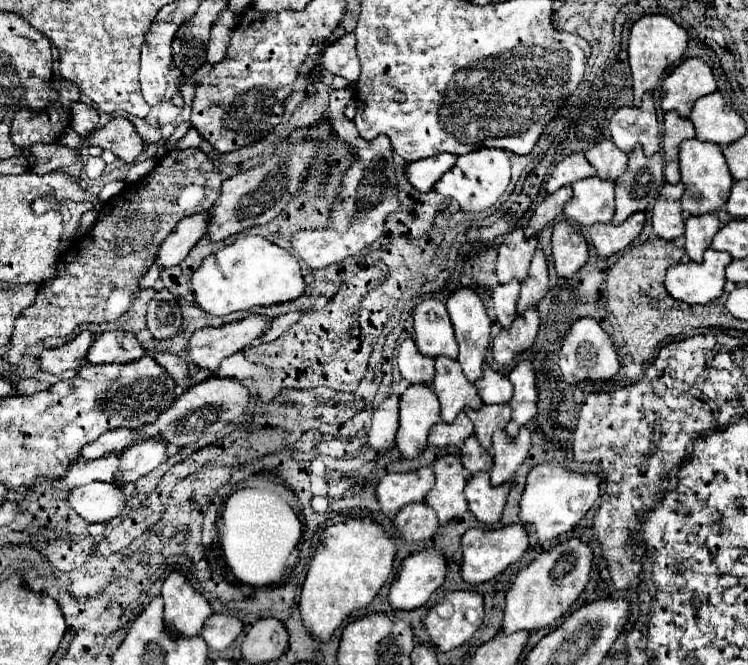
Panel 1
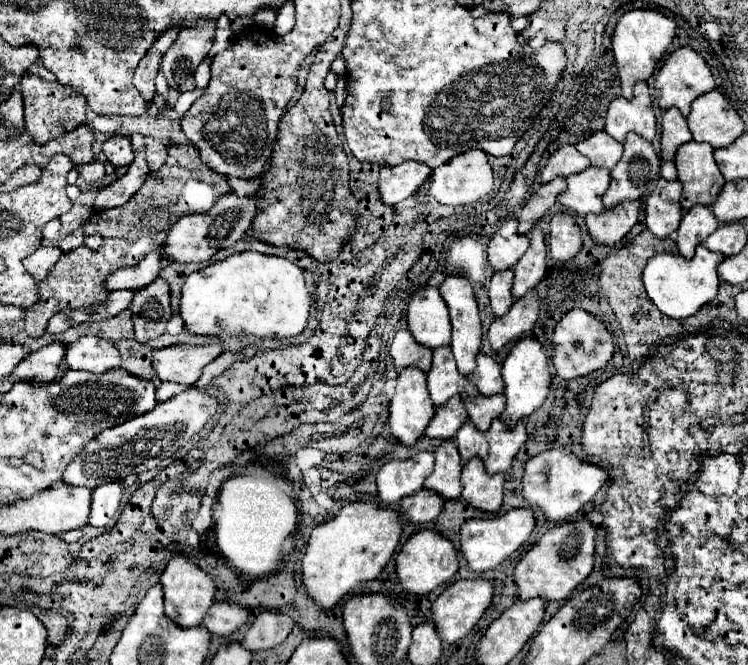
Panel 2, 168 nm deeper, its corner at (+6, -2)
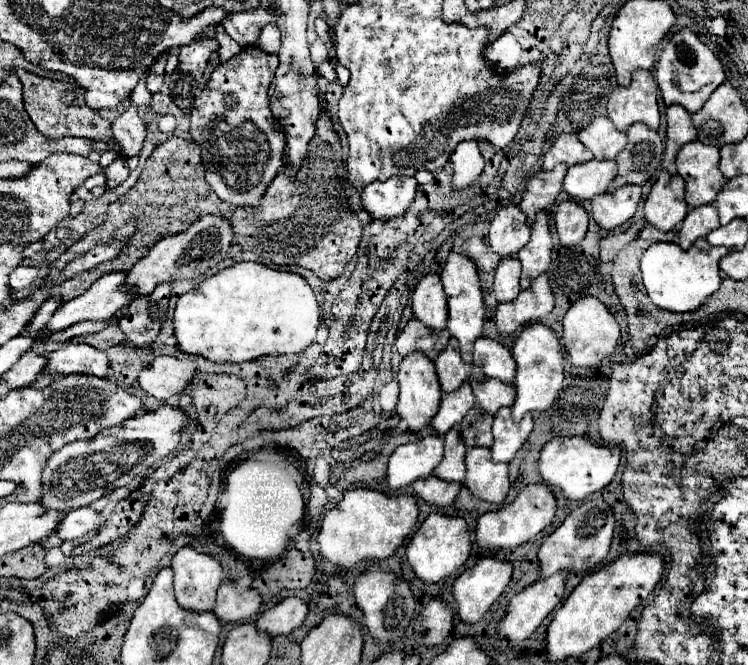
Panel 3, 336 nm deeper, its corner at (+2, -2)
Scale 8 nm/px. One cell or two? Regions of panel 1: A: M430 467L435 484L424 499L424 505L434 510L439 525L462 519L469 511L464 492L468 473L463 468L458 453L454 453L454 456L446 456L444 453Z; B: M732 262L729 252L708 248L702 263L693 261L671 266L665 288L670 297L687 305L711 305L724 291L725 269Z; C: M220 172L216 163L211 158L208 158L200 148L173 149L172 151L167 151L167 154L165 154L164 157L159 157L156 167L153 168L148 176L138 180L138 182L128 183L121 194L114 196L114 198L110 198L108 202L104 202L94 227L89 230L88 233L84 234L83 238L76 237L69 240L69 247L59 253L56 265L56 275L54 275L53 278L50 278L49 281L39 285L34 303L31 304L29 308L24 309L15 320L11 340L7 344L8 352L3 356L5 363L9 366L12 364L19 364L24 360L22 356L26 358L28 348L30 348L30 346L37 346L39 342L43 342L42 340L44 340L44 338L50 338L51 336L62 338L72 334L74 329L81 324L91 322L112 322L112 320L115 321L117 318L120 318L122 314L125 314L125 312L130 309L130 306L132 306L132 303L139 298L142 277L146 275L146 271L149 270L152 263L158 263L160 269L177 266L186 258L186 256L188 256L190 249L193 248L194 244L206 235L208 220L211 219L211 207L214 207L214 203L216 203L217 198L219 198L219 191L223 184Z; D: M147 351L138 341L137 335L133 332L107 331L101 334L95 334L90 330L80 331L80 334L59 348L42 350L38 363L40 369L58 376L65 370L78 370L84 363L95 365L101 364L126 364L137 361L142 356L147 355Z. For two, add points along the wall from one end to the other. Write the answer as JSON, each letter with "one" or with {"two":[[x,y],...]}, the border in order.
{"A":"one","B":"one","C":{"two":[[210,211],[200,210],[185,216],[158,246],[155,261]]},"D":{"two":[[96,334],[86,351],[85,357],[87,362]]}}

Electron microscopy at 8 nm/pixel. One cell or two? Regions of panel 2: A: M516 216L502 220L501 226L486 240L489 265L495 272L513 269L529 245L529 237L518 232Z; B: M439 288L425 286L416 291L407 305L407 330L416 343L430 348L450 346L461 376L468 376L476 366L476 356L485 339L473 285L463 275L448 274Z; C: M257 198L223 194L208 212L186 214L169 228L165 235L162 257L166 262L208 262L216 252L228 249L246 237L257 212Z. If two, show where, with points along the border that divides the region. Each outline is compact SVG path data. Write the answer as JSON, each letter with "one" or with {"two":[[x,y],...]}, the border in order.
{"A":"one","B":{"two":[[439,288],[439,294],[447,308],[450,319],[449,344]]},"C":"one"}

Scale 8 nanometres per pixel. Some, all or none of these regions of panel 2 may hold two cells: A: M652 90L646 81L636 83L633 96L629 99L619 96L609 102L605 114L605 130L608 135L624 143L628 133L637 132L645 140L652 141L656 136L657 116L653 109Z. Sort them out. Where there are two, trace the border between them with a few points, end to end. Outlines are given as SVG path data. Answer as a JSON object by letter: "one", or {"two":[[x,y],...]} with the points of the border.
{"A":"one"}

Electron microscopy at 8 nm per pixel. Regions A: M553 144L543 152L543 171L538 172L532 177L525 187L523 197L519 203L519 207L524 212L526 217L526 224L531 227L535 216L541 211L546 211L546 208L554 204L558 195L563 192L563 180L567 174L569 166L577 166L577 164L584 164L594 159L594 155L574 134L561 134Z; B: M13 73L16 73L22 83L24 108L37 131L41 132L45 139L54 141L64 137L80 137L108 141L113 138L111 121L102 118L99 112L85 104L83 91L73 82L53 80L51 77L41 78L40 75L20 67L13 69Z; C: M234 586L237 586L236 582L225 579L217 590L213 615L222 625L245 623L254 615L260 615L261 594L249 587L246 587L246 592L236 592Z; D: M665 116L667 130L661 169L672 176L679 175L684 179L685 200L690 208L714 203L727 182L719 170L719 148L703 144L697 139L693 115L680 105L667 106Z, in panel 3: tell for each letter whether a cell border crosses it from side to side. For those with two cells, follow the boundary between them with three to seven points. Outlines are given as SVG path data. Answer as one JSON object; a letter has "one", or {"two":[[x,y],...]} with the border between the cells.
{"A":{"two":[[568,166],[563,162],[559,162],[551,170],[543,171]]},"B":"one","C":"one","D":{"two":[[697,139],[689,141],[677,152],[675,159],[677,174]]}}

